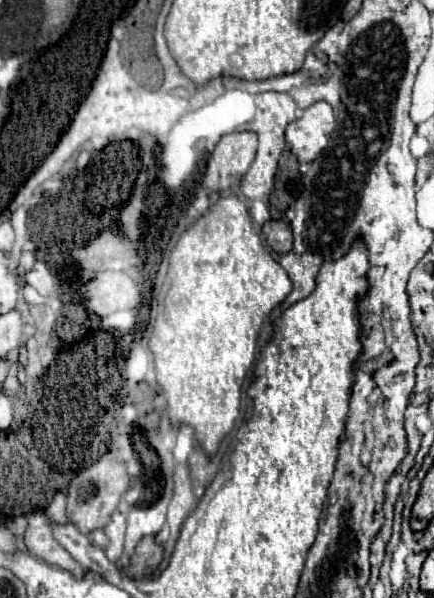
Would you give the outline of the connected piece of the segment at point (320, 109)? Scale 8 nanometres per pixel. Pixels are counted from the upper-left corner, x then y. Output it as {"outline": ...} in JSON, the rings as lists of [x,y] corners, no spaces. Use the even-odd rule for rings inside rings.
{"outline":[[[316,102],[286,128],[286,142],[300,162],[312,162],[328,144],[334,126],[332,106],[328,102]]]}

